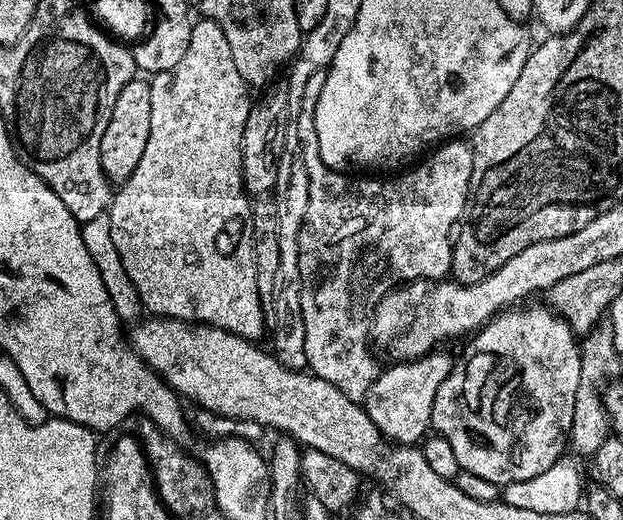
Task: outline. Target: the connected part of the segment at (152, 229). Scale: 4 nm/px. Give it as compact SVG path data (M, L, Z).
M204 16L198 17L191 28L191 40L187 43L187 52L183 60L175 64L173 70L152 75L149 82L151 88L151 132L147 135L147 148L139 159L139 165L126 182L120 183L112 195L108 208L111 220L111 240L115 240L115 248L119 252L119 260L123 260L123 268L127 268L127 276L131 276L131 284L135 284L141 305L150 315L158 318L174 318L179 322L214 326L226 330L240 338L260 339L260 334L267 330L267 310L259 296L259 284L255 272L255 252L253 251L253 232L251 229L251 198L245 192L245 177L241 171L241 145L243 144L243 128L247 124L247 116L251 109L250 86L239 76L239 68L235 68L235 60L231 56L231 47L227 44L227 36L223 36L223 28L215 24L215 20Z

